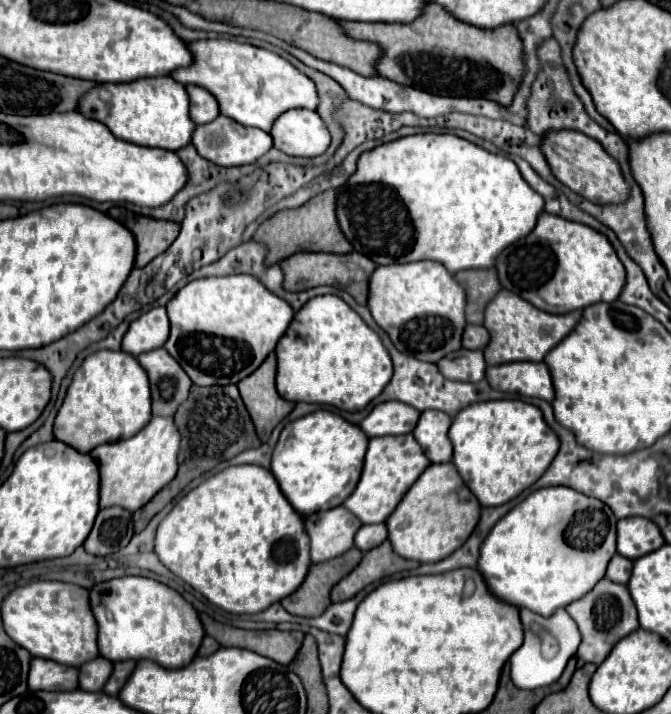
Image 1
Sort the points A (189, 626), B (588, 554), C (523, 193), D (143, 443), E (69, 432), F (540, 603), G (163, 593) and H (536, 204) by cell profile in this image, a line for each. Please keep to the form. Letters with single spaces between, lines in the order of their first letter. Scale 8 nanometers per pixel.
A G
B F
C H
D
E

